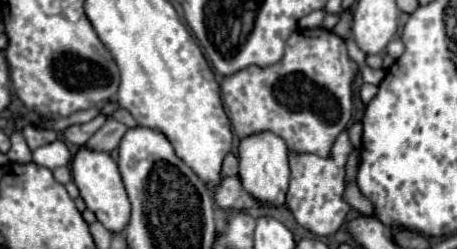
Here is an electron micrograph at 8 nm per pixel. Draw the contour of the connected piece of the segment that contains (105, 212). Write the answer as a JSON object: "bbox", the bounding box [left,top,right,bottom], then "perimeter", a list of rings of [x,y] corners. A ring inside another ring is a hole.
{"bbox":[72,147,130,233],"perimeter":[[[82,147],[72,159],[72,177],[80,191],[80,197],[84,199],[86,207],[96,215],[96,219],[106,229],[110,229],[110,233],[122,233],[130,221],[130,201],[128,201],[124,183],[120,179],[116,161],[108,153],[94,153]]]}

